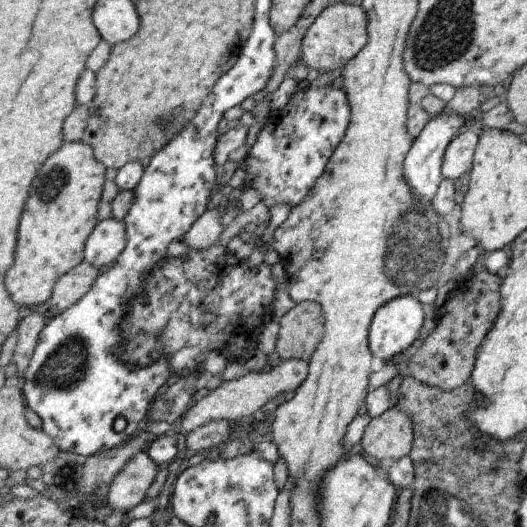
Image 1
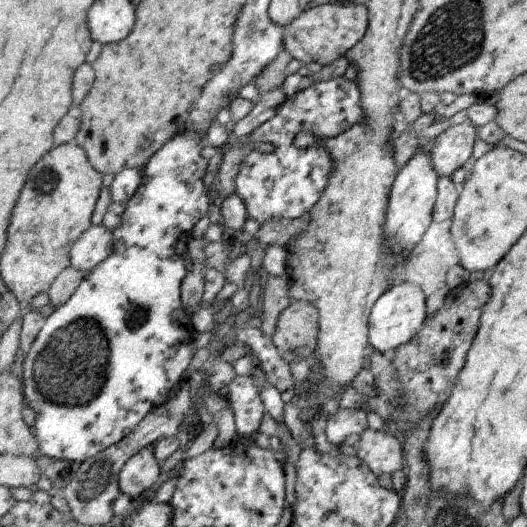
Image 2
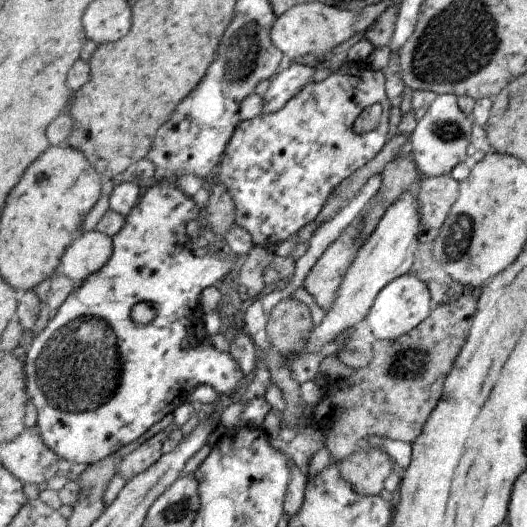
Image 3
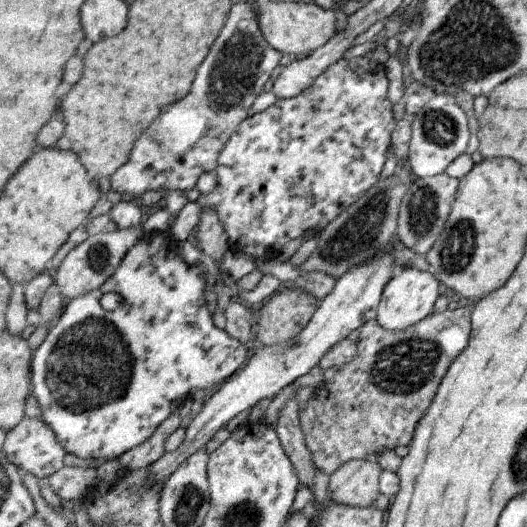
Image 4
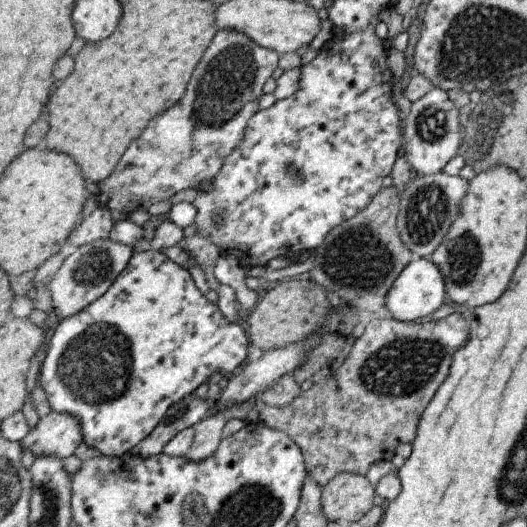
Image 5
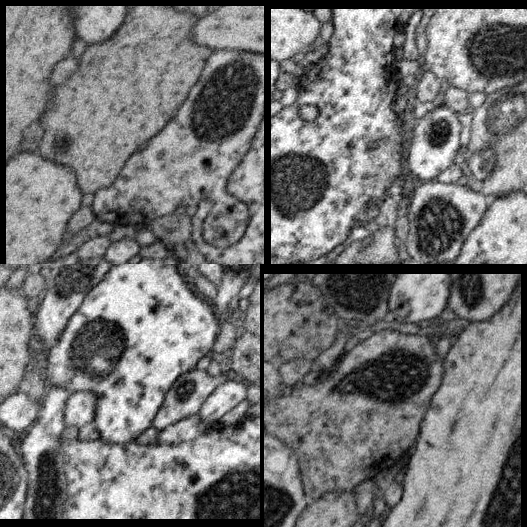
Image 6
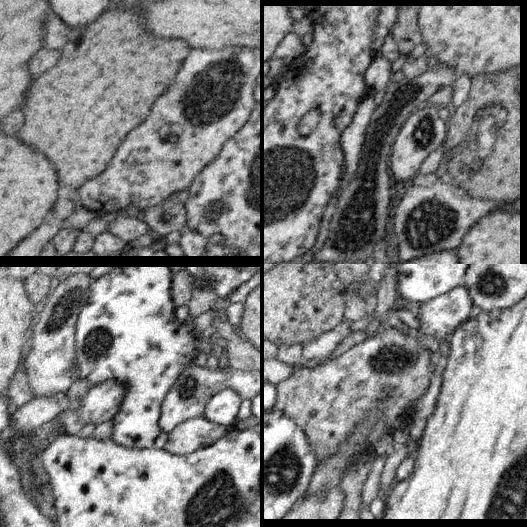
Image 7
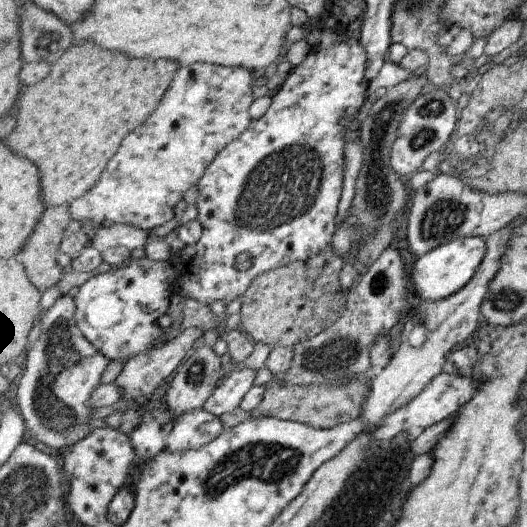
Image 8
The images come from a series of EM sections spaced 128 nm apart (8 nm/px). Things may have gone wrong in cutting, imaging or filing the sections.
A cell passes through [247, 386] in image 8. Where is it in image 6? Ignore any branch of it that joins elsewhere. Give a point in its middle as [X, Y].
[231, 394]

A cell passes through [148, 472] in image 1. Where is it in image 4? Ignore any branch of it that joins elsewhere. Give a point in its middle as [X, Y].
[154, 449]

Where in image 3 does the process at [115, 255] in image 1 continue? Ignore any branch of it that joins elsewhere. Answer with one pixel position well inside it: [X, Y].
[91, 253]

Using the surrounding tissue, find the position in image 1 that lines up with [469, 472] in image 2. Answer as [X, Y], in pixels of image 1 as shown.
[469, 472]

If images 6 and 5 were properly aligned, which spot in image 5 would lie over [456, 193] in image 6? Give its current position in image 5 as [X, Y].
[449, 184]

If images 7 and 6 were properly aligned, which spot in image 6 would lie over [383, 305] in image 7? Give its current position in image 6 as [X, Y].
[376, 323]

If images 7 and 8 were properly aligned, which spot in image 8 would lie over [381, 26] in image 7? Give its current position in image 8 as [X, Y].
[388, 21]

